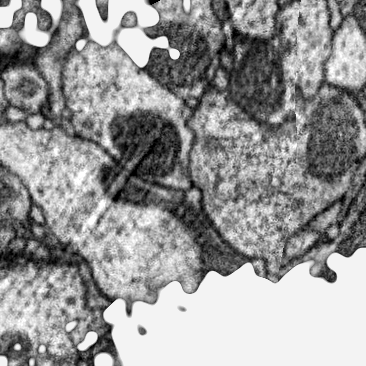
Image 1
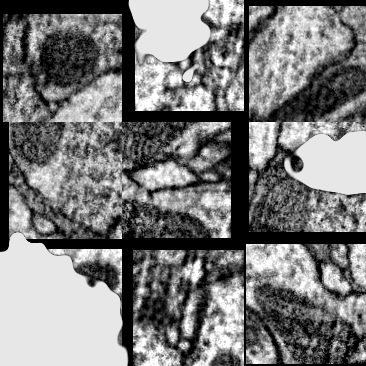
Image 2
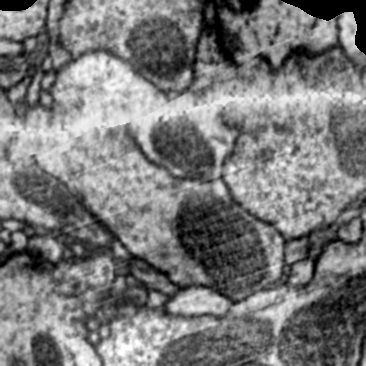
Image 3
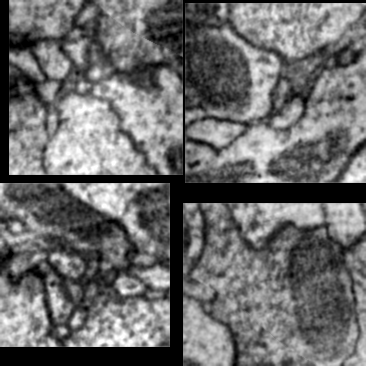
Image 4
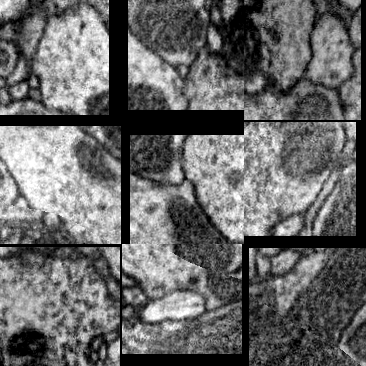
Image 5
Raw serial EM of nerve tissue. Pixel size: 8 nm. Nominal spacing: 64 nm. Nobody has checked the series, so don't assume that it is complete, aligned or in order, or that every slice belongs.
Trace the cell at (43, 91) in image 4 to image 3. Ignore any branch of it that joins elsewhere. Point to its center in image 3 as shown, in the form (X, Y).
(17, 94)

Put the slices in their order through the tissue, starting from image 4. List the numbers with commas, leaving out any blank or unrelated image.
4, 2, 3, 5, 1

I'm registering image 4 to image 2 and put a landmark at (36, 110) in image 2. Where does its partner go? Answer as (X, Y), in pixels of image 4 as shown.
(223, 308)

